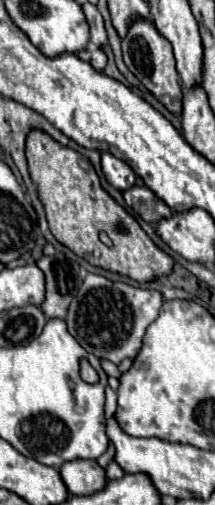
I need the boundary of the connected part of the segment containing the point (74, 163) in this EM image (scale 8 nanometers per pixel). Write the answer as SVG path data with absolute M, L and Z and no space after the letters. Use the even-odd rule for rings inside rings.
M32 133L32 137L28 137L28 167L46 209L50 231L64 247L94 267L126 275L138 283L156 281L172 273L174 259L158 249L138 221L102 189L94 167L84 155L70 147L56 145L46 133ZM100 233L112 239L112 247L100 241Z

